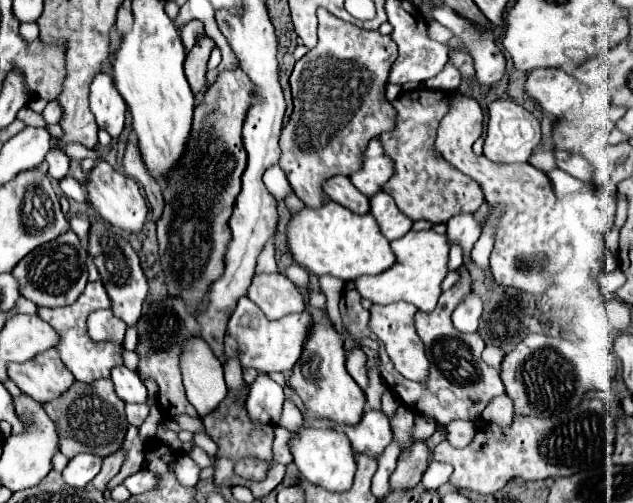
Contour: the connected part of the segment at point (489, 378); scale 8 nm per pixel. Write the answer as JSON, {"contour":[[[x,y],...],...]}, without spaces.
{"contour":[[[464,266],[458,268],[462,282],[456,284],[454,288],[442,292],[438,306],[432,312],[416,312],[418,324],[420,324],[420,338],[422,342],[428,344],[428,354],[432,356],[432,376],[428,382],[410,382],[402,378],[396,370],[390,358],[386,356],[382,348],[382,376],[390,390],[410,408],[434,418],[438,424],[446,426],[452,420],[474,420],[482,414],[482,410],[488,406],[488,402],[494,396],[506,394],[500,370],[482,364],[482,350],[484,350],[484,338],[474,332],[474,334],[462,334],[454,328],[452,324],[452,312],[454,308],[466,298],[470,292],[470,274]]]}

